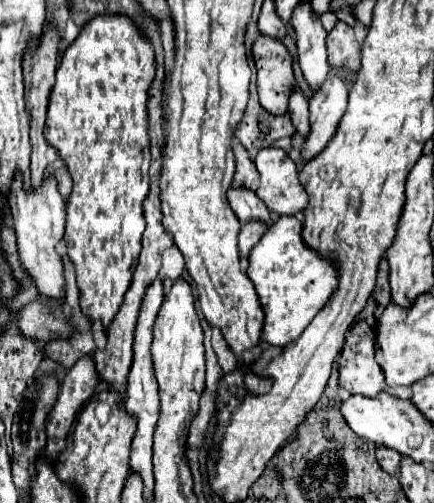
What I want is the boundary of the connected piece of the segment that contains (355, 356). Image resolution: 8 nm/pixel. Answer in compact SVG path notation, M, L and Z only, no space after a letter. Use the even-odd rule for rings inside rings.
M355 321L339 359L339 385L349 393L373 397L385 391L385 377L375 361L375 329Z

